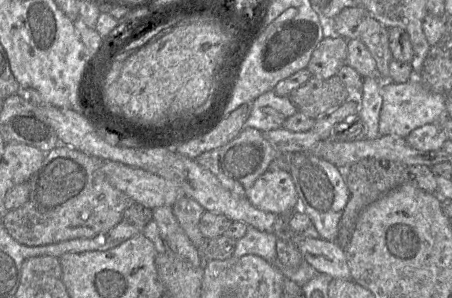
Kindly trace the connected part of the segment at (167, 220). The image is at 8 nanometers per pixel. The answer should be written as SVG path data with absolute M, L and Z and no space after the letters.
M161 206L153 209L153 220L159 228L160 236L168 251L184 258L193 266L204 265L200 252L175 218L172 206Z

